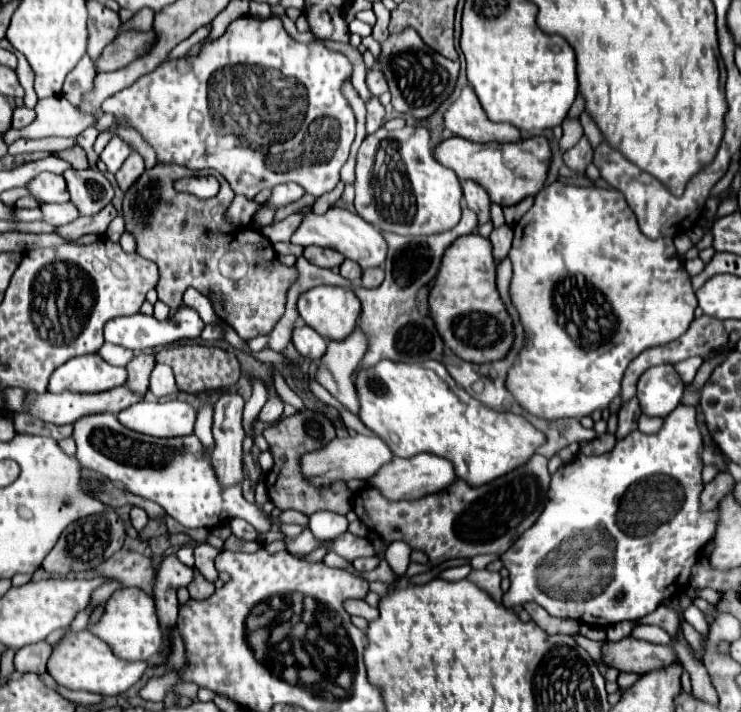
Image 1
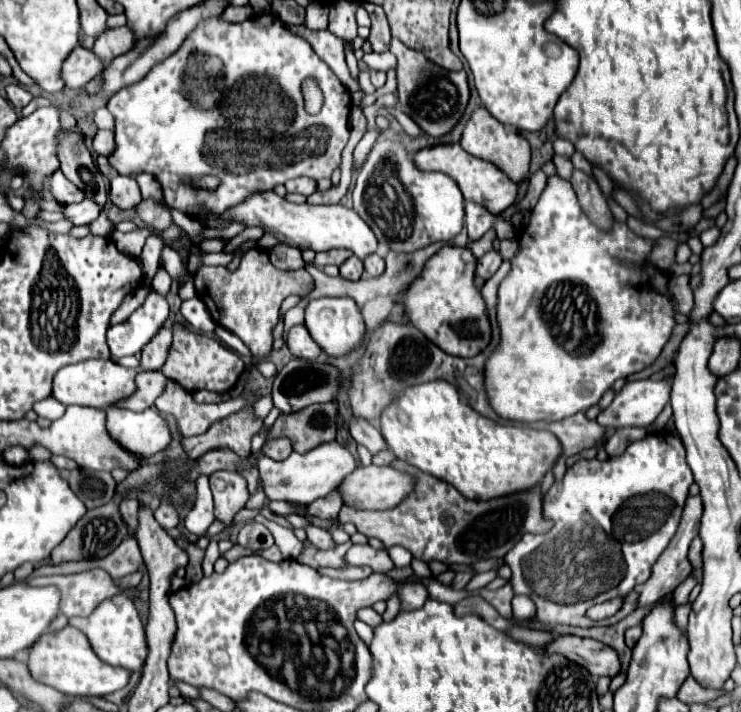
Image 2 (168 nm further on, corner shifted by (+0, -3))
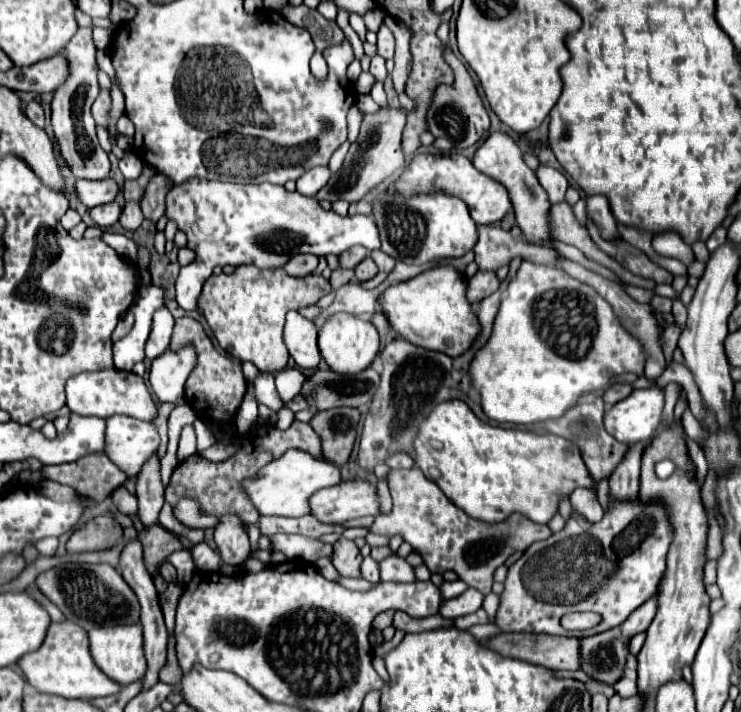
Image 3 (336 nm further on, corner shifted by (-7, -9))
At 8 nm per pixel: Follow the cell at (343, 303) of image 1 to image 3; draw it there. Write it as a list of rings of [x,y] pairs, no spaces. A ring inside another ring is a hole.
[[[334,314],[330,316],[320,332],[318,332],[318,346],[320,346],[320,352],[322,352],[322,358],[328,362],[328,366],[334,370],[334,372],[340,372],[340,374],[356,374],[364,368],[368,368],[378,352],[378,330],[374,328],[372,322],[368,320],[362,320],[354,314]]]

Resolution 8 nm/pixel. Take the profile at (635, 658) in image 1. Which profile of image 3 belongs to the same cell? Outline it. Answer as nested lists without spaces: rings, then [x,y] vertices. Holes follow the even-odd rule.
[[[500,632],[492,640],[488,640],[486,646],[504,656],[532,662],[550,670],[582,670],[578,638]]]

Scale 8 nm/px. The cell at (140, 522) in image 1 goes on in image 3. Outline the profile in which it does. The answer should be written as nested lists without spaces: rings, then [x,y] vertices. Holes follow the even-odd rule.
[[[120,486],[120,488],[114,490],[112,500],[114,500],[116,508],[118,508],[122,514],[128,514],[128,516],[136,516],[136,514],[138,514],[138,500],[136,500],[136,496],[130,494],[124,486]]]

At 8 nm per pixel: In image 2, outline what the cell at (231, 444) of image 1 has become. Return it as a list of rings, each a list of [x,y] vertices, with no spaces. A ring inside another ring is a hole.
[[[215,472],[209,476],[211,492],[215,498],[215,518],[229,528],[233,524],[235,514],[249,500],[247,482],[237,472]]]

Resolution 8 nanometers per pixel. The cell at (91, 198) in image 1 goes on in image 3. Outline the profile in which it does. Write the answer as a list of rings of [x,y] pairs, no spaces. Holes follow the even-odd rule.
[[[80,28],[76,36],[66,44],[64,54],[70,62],[70,76],[68,76],[68,82],[60,86],[60,90],[56,90],[52,98],[54,138],[74,178],[104,180],[110,174],[110,160],[108,160],[108,154],[102,150],[102,146],[98,144],[96,130],[94,130],[94,118],[90,112],[90,106],[96,100],[98,90],[100,90],[98,80],[96,80],[96,46],[92,42],[92,30]]]

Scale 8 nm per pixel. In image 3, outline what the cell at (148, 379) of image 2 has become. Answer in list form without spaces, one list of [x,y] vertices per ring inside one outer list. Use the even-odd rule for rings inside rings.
[[[188,346],[178,352],[164,352],[152,362],[150,386],[160,402],[184,404],[184,382],[196,364],[196,352]]]

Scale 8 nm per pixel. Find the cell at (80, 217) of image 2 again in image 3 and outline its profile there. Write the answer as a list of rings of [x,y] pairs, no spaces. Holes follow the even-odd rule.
[[[112,202],[112,204],[102,204],[102,206],[96,206],[90,210],[90,218],[96,226],[100,228],[106,228],[106,226],[112,226],[118,222],[122,214],[122,208],[118,202]]]

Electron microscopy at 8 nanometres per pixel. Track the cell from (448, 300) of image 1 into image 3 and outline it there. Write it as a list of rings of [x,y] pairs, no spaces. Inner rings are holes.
[[[436,266],[416,278],[384,290],[380,304],[392,328],[416,346],[444,352],[452,358],[464,354],[480,336],[480,320],[466,298],[466,280],[454,266]]]

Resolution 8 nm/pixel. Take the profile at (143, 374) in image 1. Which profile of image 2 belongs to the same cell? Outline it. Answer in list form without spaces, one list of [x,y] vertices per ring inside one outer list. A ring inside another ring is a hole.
[[[161,326],[161,330],[151,338],[149,344],[141,350],[141,366],[139,370],[161,370],[165,364],[167,352],[171,346],[171,330]]]

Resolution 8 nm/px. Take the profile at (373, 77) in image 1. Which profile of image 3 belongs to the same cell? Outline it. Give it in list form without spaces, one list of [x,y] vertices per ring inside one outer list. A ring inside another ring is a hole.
[[[374,56],[374,58],[372,58],[372,64],[370,64],[370,72],[372,72],[372,76],[374,76],[378,82],[384,82],[384,80],[388,78],[388,72],[386,72],[386,66],[384,66],[384,58]]]

